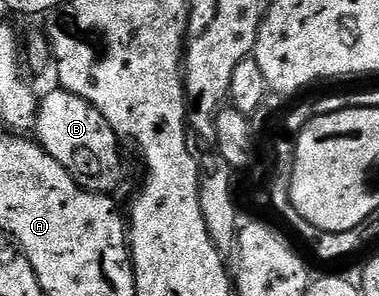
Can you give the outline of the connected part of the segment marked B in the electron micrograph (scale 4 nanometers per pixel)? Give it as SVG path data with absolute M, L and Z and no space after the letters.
M53 88L48 95L39 99L36 107L35 141L62 168L70 172L73 180L84 190L94 194L111 195L112 190L120 186L120 150L116 147L118 135L112 125L82 96L74 96L70 92Z

